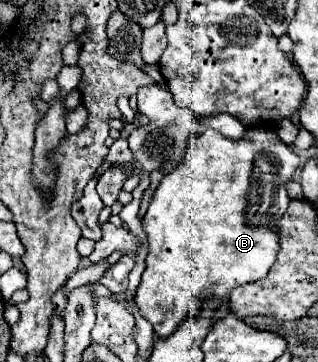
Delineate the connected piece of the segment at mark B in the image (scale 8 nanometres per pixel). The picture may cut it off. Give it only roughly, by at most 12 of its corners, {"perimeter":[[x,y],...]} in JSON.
{"perimeter":[[204,129],[142,217],[170,337],[266,279],[296,153]]}

